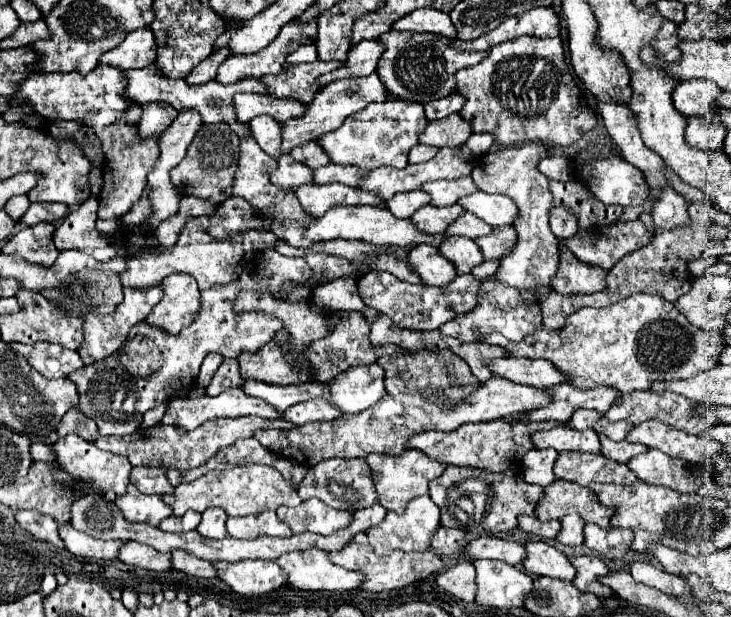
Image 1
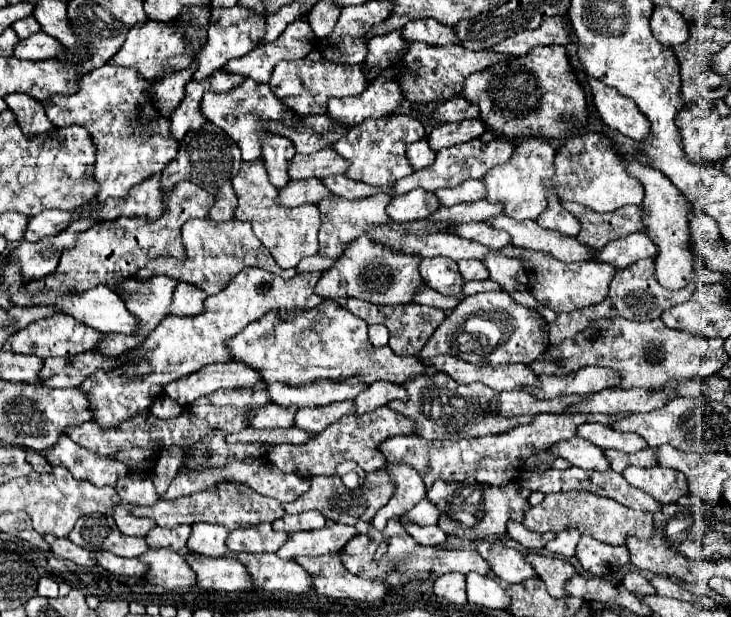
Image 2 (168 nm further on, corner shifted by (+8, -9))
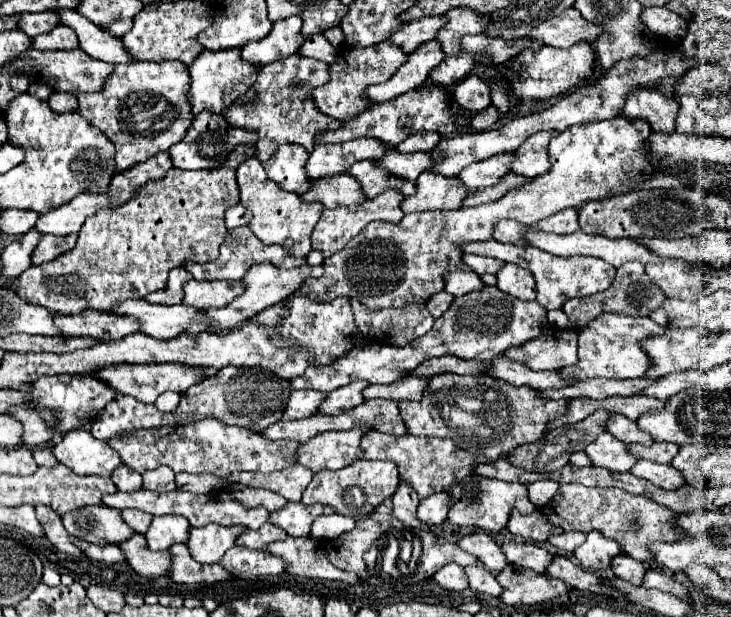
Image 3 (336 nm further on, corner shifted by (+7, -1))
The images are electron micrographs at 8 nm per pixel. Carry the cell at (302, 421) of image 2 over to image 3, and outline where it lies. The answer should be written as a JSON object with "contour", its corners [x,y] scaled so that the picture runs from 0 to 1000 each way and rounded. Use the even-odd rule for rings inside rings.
{"contour":[[[483,618],[472,627],[464,627],[458,634],[453,634],[445,647],[445,653],[439,656],[439,666],[442,673],[466,673],[488,656],[494,656],[499,647],[494,640],[494,634],[502,627],[505,621],[497,621],[497,618]]]}

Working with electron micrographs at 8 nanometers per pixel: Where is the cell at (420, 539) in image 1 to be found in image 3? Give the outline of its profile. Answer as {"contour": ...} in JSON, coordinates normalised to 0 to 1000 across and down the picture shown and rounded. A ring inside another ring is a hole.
{"contour":[[[595,799],[581,809],[576,809],[570,822],[570,841],[576,848],[587,851],[603,851],[611,841],[611,828],[620,818],[620,809],[614,799]]]}

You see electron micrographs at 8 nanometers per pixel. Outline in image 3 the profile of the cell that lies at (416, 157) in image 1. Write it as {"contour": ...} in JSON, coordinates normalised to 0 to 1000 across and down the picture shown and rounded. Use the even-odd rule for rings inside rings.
{"contour":[[[570,212],[565,216],[560,225],[554,225],[551,232],[543,235],[546,248],[568,248],[568,245],[590,245],[598,238],[598,232],[603,229],[603,219],[592,216],[592,212]]]}

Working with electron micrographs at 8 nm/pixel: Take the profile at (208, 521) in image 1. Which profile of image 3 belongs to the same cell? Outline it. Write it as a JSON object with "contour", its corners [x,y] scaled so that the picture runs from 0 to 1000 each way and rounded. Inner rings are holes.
{"contour":[[[289,848],[272,857],[261,857],[253,883],[259,887],[269,912],[300,912],[308,893],[321,883],[321,874],[332,861],[338,861],[338,854],[330,854],[330,851],[308,854],[308,851]]]}

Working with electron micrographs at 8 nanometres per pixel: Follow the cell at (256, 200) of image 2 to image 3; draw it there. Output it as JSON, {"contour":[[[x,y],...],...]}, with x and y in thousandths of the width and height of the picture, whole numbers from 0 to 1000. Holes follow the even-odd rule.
{"contour":[[[338,258],[324,274],[324,293],[330,306],[330,332],[346,345],[341,358],[343,374],[360,394],[387,394],[390,387],[401,387],[404,397],[398,400],[401,413],[420,413],[425,407],[425,378],[439,352],[439,329],[417,329],[409,316],[387,310],[376,293],[363,284],[363,274],[354,258]]]}

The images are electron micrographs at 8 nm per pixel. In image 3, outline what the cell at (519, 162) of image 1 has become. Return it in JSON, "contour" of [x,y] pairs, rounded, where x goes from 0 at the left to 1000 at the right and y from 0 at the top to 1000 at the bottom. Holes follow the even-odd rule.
{"contour":[[[740,212],[718,225],[718,232],[705,245],[707,258],[702,261],[699,277],[710,280],[721,290],[732,290],[735,284],[746,280],[751,274],[751,251],[748,251],[748,235],[759,212]]]}

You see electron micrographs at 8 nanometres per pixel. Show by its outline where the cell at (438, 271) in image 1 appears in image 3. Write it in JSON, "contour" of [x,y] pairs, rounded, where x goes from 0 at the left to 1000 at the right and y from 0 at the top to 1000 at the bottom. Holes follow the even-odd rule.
{"contour":[[[620,436],[611,449],[609,449],[609,472],[617,475],[620,481],[633,481],[639,475],[647,472],[658,472],[663,462],[655,452],[655,446],[650,439],[639,439],[639,436]]]}

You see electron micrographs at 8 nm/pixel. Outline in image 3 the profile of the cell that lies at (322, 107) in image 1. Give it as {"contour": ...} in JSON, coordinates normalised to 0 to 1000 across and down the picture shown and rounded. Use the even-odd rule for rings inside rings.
{"contour":[[[598,63],[581,70],[570,86],[560,89],[557,102],[549,105],[532,131],[508,138],[502,144],[502,157],[516,167],[524,167],[524,164],[538,164],[540,157],[557,151],[560,144],[576,141],[587,125],[590,112],[598,109],[598,102],[603,102],[606,92],[609,86],[603,83],[603,70]]]}

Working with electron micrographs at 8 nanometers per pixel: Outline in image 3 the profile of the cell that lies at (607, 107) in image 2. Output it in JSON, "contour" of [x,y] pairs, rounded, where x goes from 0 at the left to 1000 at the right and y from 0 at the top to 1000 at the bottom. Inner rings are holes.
{"contour":[[[869,147],[860,154],[852,186],[858,193],[882,193],[893,212],[921,216],[929,183],[926,157],[912,157],[902,147]]]}

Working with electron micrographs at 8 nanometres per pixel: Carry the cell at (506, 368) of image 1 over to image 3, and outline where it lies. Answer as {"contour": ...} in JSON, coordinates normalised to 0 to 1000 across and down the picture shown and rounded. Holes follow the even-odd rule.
{"contour":[[[822,507],[803,530],[792,536],[795,569],[792,588],[767,598],[765,605],[776,614],[806,614],[806,611],[839,611],[839,614],[866,614],[880,611],[888,598],[888,575],[874,559],[885,546],[907,543],[907,530],[893,524],[888,514],[860,514],[847,507]]]}

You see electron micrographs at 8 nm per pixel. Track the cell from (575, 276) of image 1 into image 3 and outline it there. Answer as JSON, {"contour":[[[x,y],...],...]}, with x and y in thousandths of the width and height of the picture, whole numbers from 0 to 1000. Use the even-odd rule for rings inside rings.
{"contour":[[[672,387],[669,394],[636,397],[633,407],[663,413],[663,417],[677,417],[688,426],[705,426],[715,436],[724,436],[735,455],[735,485],[732,488],[748,501],[767,501],[776,485],[803,481],[803,478],[828,472],[839,459],[839,449],[841,449],[841,436],[817,417],[759,417],[754,410],[735,404],[735,400],[691,397],[691,394],[683,394],[677,387]]]}

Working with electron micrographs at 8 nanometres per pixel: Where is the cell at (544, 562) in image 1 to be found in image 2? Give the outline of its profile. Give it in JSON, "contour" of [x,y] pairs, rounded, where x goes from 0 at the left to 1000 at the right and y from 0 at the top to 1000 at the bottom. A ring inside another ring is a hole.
{"contour":[[[662,877],[651,887],[651,893],[657,893],[657,900],[662,900],[662,906],[668,906],[668,912],[673,912],[676,932],[698,948],[736,935],[733,925],[728,922],[728,916],[720,909],[720,903],[709,890],[698,890],[687,880]]]}

